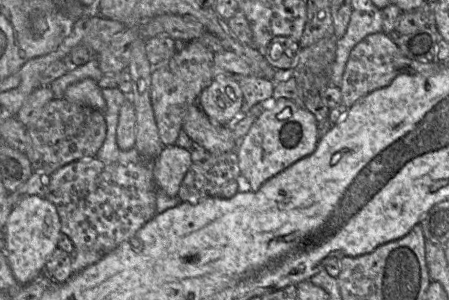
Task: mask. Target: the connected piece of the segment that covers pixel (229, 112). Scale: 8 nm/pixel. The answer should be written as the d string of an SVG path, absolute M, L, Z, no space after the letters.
M219 74L200 92L197 102L211 120L231 124L240 115L242 99L239 83Z

